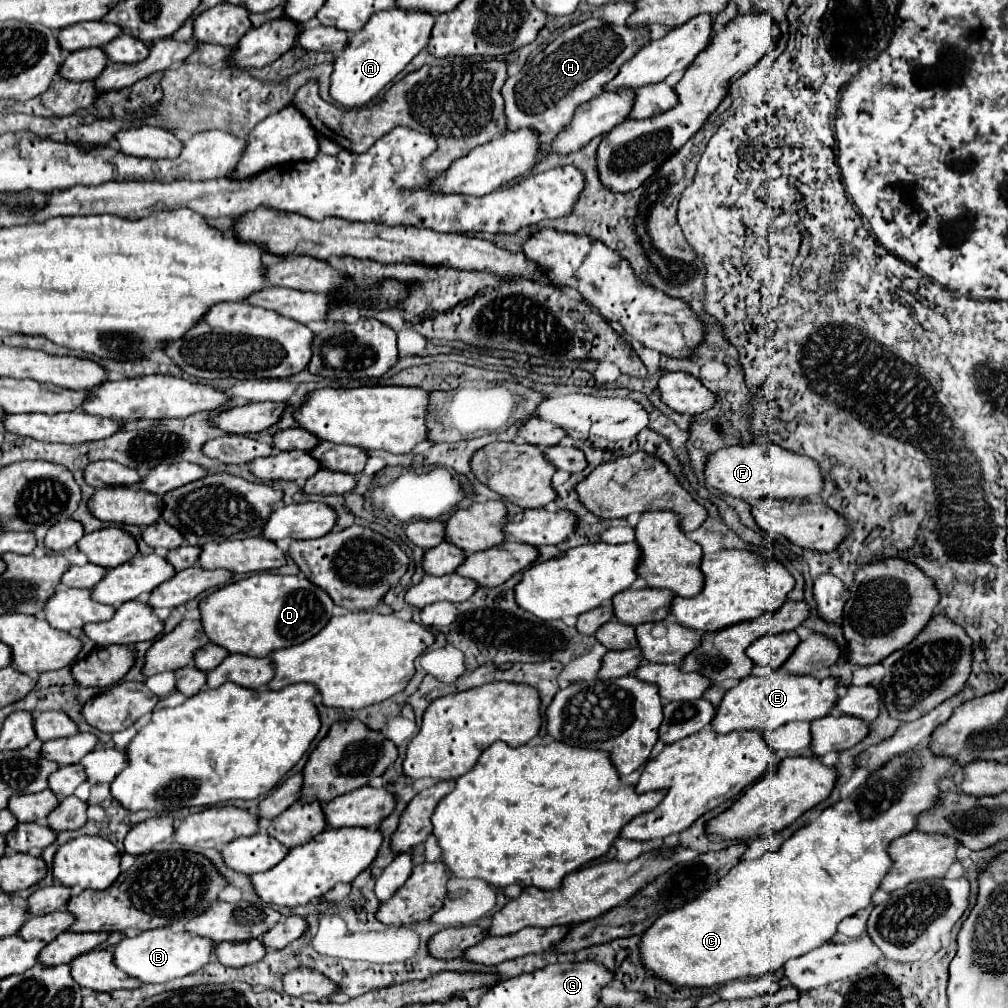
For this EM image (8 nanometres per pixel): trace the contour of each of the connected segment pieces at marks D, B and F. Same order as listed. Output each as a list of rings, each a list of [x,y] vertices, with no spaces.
[[[255,573],[217,589],[201,601],[201,621],[211,643],[225,647],[229,653],[267,657],[277,649],[315,637],[333,617],[333,607],[331,597],[303,575],[285,579],[275,573]]]
[[[149,929],[137,937],[123,939],[113,953],[115,965],[131,977],[143,983],[167,983],[185,975],[191,975],[213,961],[215,943],[209,937],[199,937],[193,933],[173,933],[169,929]]]
[[[775,443],[767,445],[737,445],[725,447],[711,455],[707,461],[707,485],[715,487],[727,495],[745,499],[745,501],[759,501],[761,497],[777,497],[777,499],[803,499],[811,501],[817,497],[825,487],[825,477],[821,473],[821,465],[803,455],[783,449]]]

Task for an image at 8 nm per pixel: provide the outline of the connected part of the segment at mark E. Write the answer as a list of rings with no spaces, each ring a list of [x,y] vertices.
[[[785,669],[771,671],[767,677],[755,677],[749,675],[739,681],[737,687],[729,689],[717,707],[717,717],[711,721],[711,727],[717,733],[729,733],[729,731],[775,731],[777,727],[789,723],[789,721],[815,721],[821,717],[827,717],[835,705],[837,705],[837,689],[839,679],[837,677],[815,677],[815,675],[791,675],[785,673]]]

